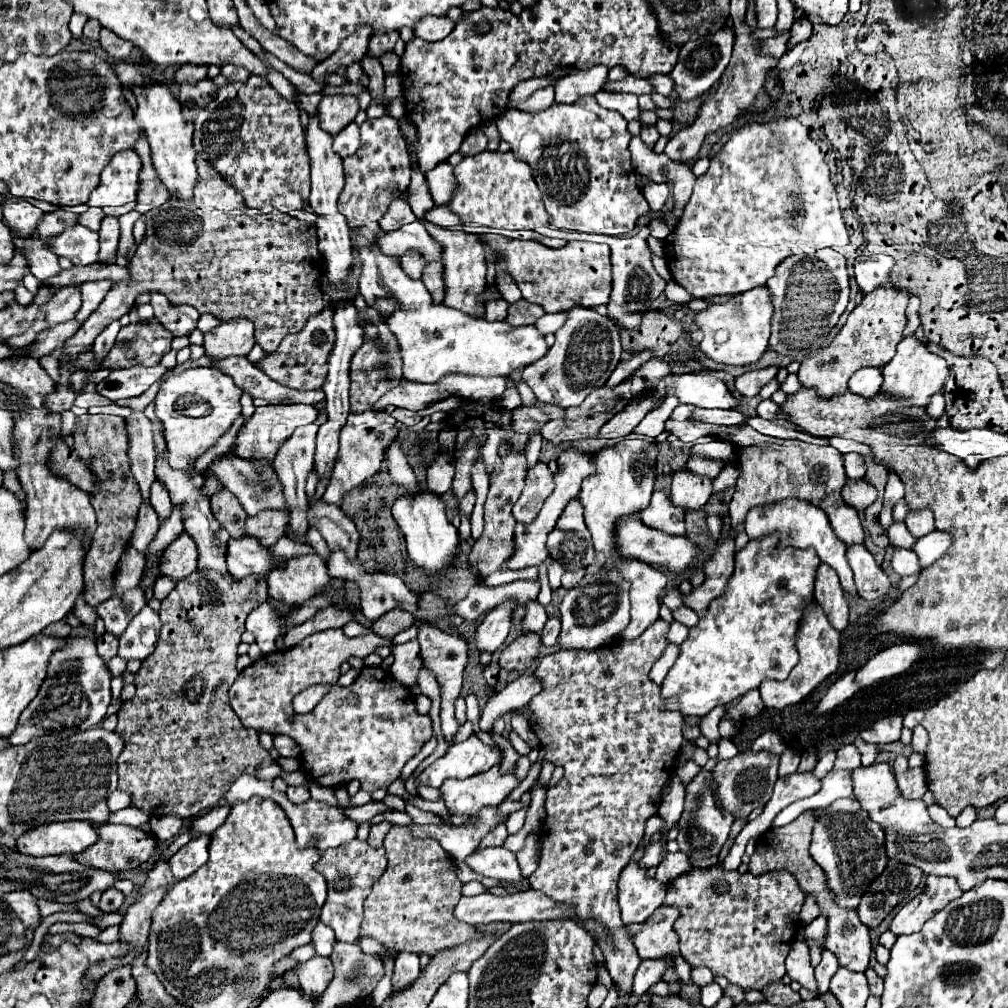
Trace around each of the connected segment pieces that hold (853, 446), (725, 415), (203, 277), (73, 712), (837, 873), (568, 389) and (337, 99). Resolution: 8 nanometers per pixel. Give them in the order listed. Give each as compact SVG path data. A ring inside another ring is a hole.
M839 437L825 439L827 439L829 441L829 445L837 449L841 455L845 455L849 452L856 452L865 456L865 452L870 452L870 448L867 444L862 444L854 440L846 440Z
M700 407L694 409L690 419L725 426L735 426L749 422L749 417L744 416L738 410L706 409Z
M198 156L198 186L194 190L192 202L180 202L180 200L168 200L160 210L152 210L156 214L156 222L150 222L150 214L146 214L146 236L142 244L136 248L136 254L130 262L130 276L132 282L118 282L110 288L106 298L100 302L100 306L90 314L90 318L80 326L80 330L66 340L64 352L60 354L60 382L56 384L56 392L46 398L46 410L50 412L66 412L74 406L76 394L68 386L68 376L74 372L72 368L64 366L66 358L74 358L82 350L88 350L94 344L94 338L108 326L112 320L118 320L122 314L126 314L132 306L138 294L144 294L146 290L158 290L162 292L172 304L190 304L200 314L210 312L220 320L238 320L246 318L256 328L256 342L262 346L264 352L274 352L282 338L292 332L300 332L304 322L310 314L316 314L324 308L324 296L318 294L318 278L324 270L320 266L320 250L316 242L316 226L306 224L300 220L290 218L288 214L274 212L274 214L260 214L258 210L246 208L242 202L242 196L236 194L232 186L228 186L218 174L214 174L212 166ZM192 218L198 220L200 232L192 238Z
M64 638L62 650L56 650L48 664L48 674L40 686L36 700L28 706L18 722L16 732L8 738L10 744L26 744L32 738L40 738L46 734L54 736L72 736L76 732L94 728L108 710L110 704L110 680L108 668L104 660L96 652L96 644L90 638Z
M840 798L828 810L816 810L816 826L810 842L810 856L826 872L828 884L842 908L856 908L870 882L882 874L888 856L884 852L882 826L870 822L856 798Z
M572 306L572 310L566 310L564 316L564 326L554 334L554 346L544 358L524 368L522 380L540 400L560 408L570 408L580 406L580 402L584 402L584 398L592 390L606 384L612 370L622 358L622 346L616 322L612 322L608 316L598 314L594 308Z
M342 94L322 96L322 100L318 104L320 126L326 132L336 134L356 118L358 110L360 110L358 96L342 96Z

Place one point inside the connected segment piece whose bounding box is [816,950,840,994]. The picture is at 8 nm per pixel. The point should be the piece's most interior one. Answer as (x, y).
(829, 965)

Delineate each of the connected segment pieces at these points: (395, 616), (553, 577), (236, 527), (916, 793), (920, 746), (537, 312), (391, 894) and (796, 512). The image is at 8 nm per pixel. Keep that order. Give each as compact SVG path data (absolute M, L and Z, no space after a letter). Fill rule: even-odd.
M394 608L390 610L388 614L380 616L374 624L372 624L372 632L382 636L382 638L388 638L392 640L396 634L400 634L402 630L414 626L414 616L410 612L404 612L402 608Z
M550 560L550 564L548 564L548 576L550 576L550 586L552 586L554 590L560 588L560 578L562 578L562 574L564 574L562 564L556 562L556 560Z
M228 490L214 494L210 498L210 506L212 506L212 514L220 522L220 526L224 530L228 530L228 534L232 538L244 536L244 522L246 522L244 508L240 506L240 502L236 498L232 498L232 494L228 494Z
M910 768L906 774L898 774L896 780L898 780L898 788L902 796L906 798L922 798L928 790L924 768Z
M918 725L913 729L913 737L912 737L912 748L914 748L914 752L918 752L918 754L924 754L924 750L928 748L929 736L925 728L921 725Z
M520 298L518 302L508 306L508 314L506 314L504 322L512 324L512 326L524 326L524 324L534 324L544 314L546 314L544 308L540 308L540 306L532 304L532 302L526 302L524 298Z
M392 826L390 832L384 838L384 848L388 854L388 868L382 874L382 878L372 886L370 896L364 902L364 920L362 920L362 936L370 936L384 944L390 952L408 950L414 954L428 954L434 958L440 950L460 946L464 942L472 942L472 938L480 938L480 930L476 930L472 924L460 922L454 916L454 908L460 902L460 890L462 882L456 876L454 860L446 850L434 840L434 838L412 838L406 826Z
M788 498L770 506L758 506L752 508L744 520L746 526L746 534L750 540L760 540L764 536L772 536L772 534L782 534L784 540L780 542L780 546L794 546L794 548L814 548L816 554L820 556L820 562L832 566L838 572L840 584L846 592L850 592L852 596L854 592L854 580L852 580L852 570L844 558L846 552L846 544L840 542L836 538L836 534L832 532L832 526L828 522L828 516L824 514L824 510L820 510L818 506L812 506L810 502L800 502L798 498Z

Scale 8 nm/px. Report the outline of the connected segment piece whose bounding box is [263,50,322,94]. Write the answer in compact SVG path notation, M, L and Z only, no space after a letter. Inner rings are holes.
M263 50L267 62L275 68L277 71L282 73L285 78L288 78L298 92L302 94L314 94L314 92L322 92L322 88L308 76L308 74L300 74L296 72L293 68L290 68L287 64L279 60L276 56L270 54L269 52Z

